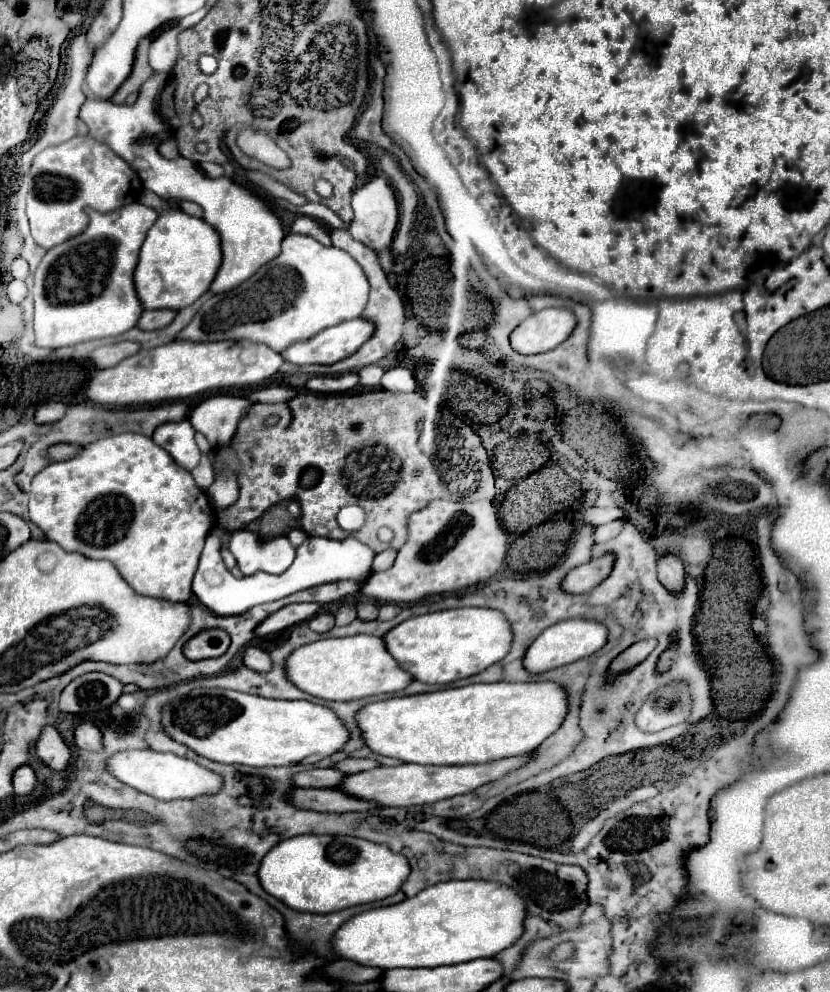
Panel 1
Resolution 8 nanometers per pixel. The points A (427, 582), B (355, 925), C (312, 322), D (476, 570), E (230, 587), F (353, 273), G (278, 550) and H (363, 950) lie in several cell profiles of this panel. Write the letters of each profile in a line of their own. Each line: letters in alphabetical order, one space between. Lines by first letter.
A D
B H
C F
E
G

